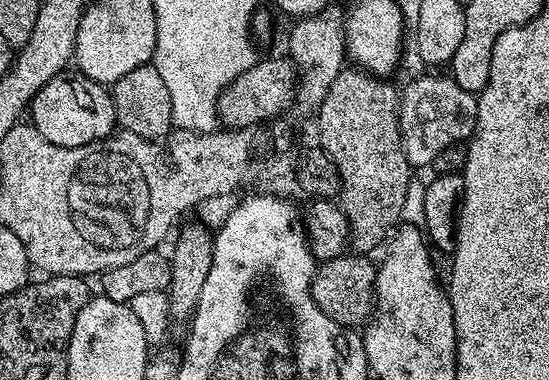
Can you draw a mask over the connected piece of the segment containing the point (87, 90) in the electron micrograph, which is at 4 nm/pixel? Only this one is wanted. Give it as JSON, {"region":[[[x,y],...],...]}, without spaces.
{"region":[[[66,70],[51,78],[47,86],[35,93],[32,112],[33,128],[39,130],[39,134],[43,134],[43,138],[55,146],[87,146],[96,140],[106,140],[118,127],[112,91],[106,85],[97,84],[73,70]]]}

